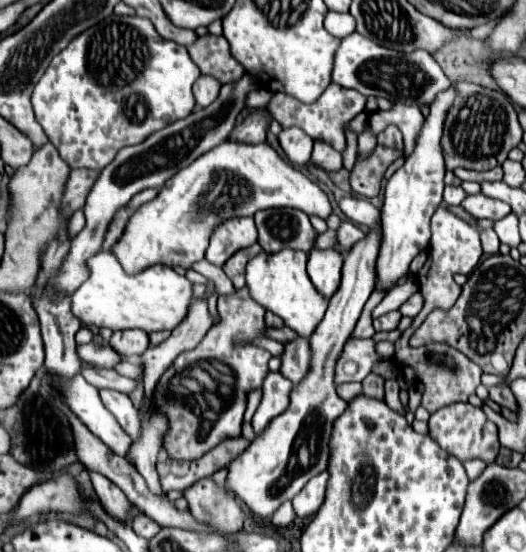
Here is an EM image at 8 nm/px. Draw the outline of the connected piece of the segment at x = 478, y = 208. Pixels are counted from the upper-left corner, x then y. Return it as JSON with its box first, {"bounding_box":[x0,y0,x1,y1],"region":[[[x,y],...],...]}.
{"bounding_box":[462,194,510,220],"region":[[[476,194],[476,196],[468,196],[462,206],[476,218],[484,218],[484,220],[500,220],[504,216],[510,214],[510,206],[506,206],[506,202],[500,200],[492,200],[484,194]]]}

